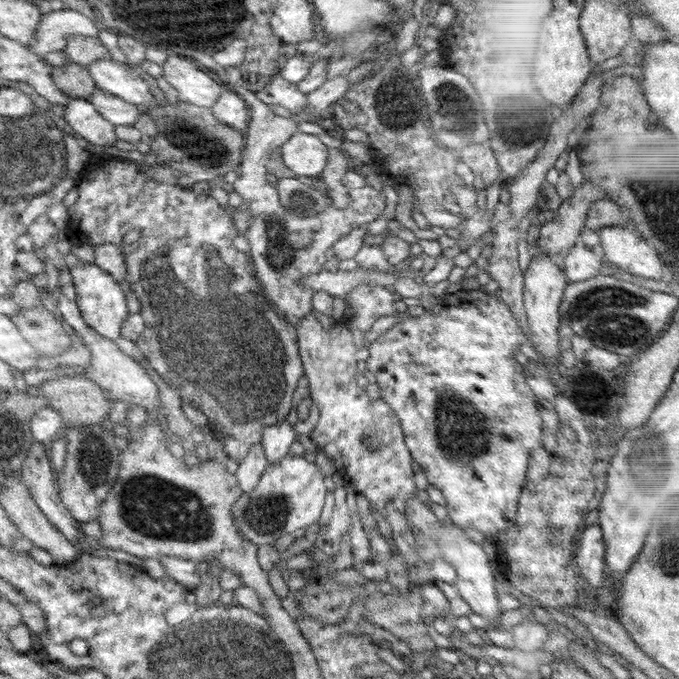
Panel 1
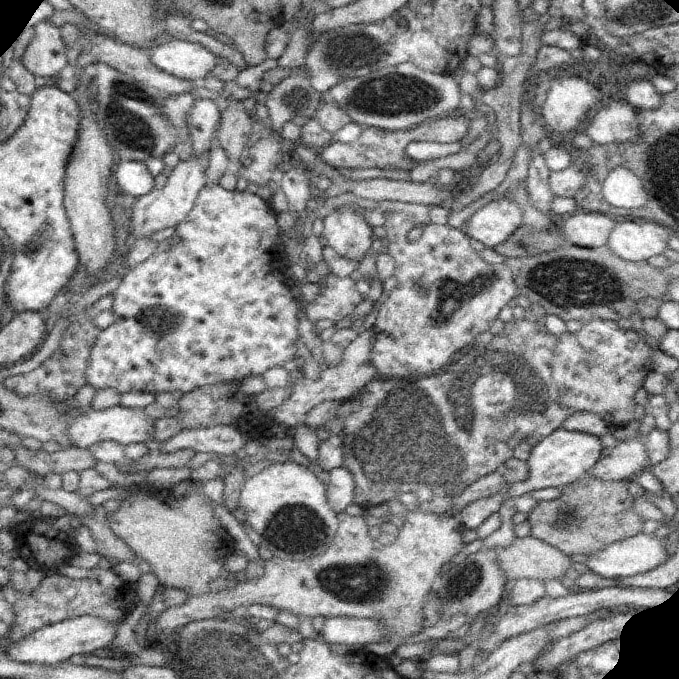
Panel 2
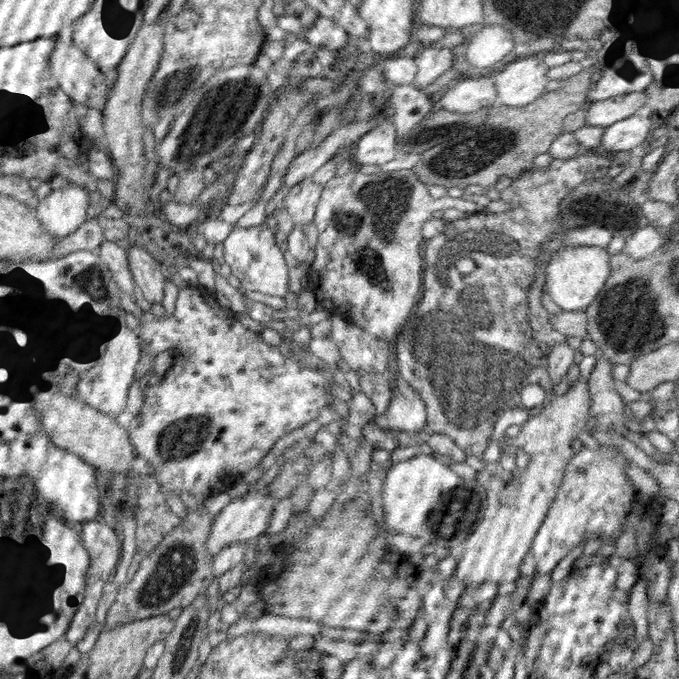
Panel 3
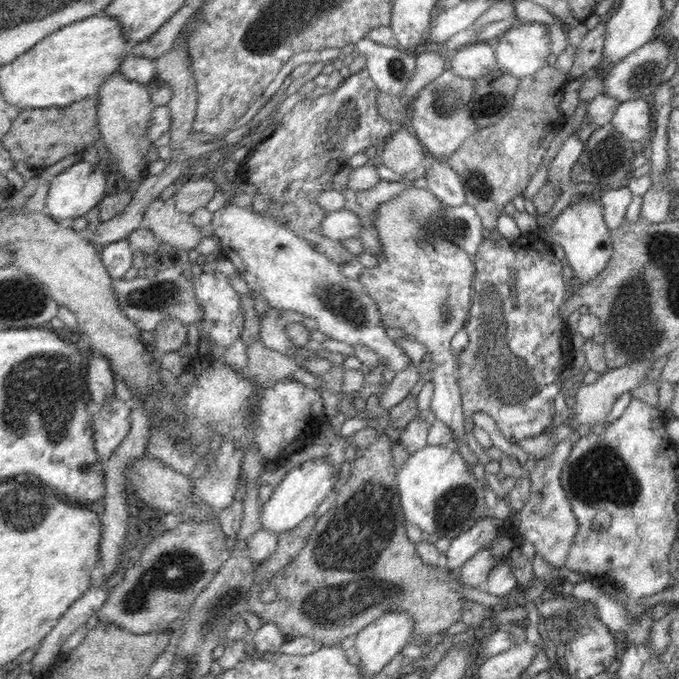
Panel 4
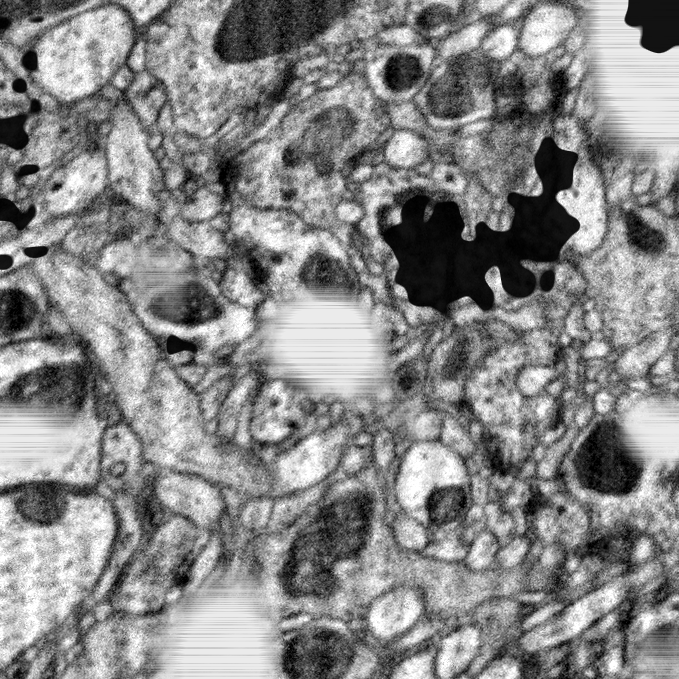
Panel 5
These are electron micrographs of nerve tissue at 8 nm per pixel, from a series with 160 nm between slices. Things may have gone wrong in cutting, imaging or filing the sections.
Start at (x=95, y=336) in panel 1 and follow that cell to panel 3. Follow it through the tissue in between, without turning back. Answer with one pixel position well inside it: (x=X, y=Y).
(x=640, y=244)

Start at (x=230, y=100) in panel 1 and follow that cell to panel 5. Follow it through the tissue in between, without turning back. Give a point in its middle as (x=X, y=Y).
(x=497, y=44)

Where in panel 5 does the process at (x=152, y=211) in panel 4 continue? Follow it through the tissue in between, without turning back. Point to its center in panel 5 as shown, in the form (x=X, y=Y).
(x=196, y=238)

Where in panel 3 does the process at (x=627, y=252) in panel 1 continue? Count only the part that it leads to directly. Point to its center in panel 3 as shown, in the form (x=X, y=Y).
(x=59, y=216)

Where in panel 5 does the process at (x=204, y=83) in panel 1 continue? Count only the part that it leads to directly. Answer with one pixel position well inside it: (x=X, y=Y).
(x=549, y=23)

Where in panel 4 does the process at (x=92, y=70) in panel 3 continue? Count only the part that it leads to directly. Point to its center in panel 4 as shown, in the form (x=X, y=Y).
(x=125, y=115)

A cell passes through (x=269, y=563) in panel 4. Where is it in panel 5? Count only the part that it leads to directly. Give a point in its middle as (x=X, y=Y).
(x=287, y=508)

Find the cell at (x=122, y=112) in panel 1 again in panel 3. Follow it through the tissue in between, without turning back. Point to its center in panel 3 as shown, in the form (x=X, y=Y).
(x=606, y=112)

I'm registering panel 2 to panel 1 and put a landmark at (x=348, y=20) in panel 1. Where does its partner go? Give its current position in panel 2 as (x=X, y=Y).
(x=546, y=84)

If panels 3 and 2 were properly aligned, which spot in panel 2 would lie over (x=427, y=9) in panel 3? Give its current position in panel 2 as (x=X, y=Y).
(x=617, y=132)

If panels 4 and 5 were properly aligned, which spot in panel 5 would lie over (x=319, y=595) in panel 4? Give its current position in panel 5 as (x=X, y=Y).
(x=309, y=576)

